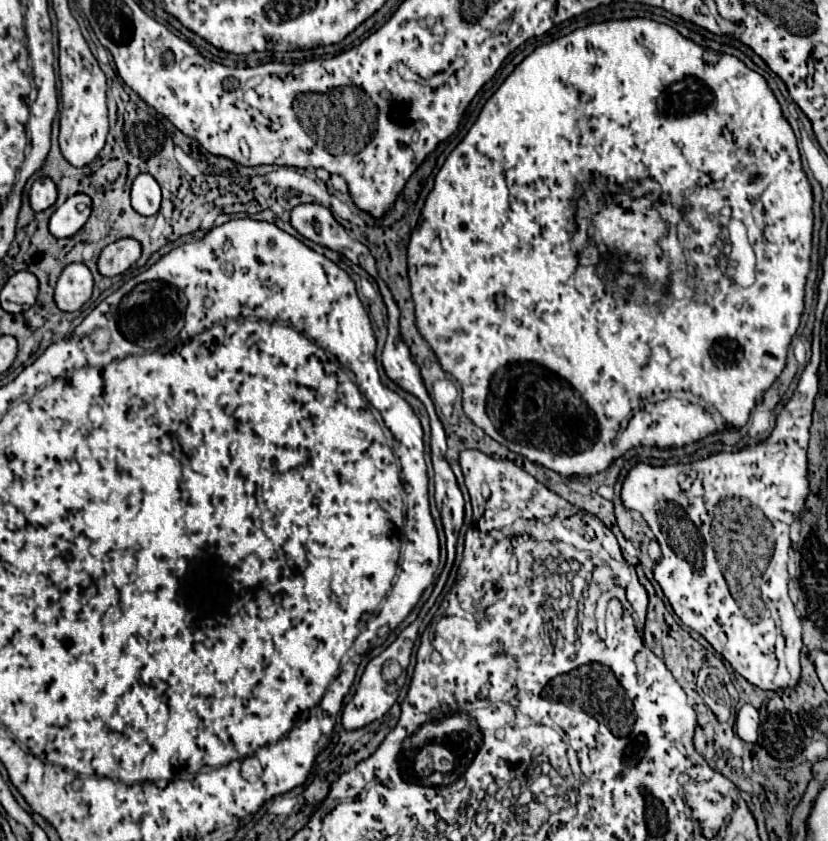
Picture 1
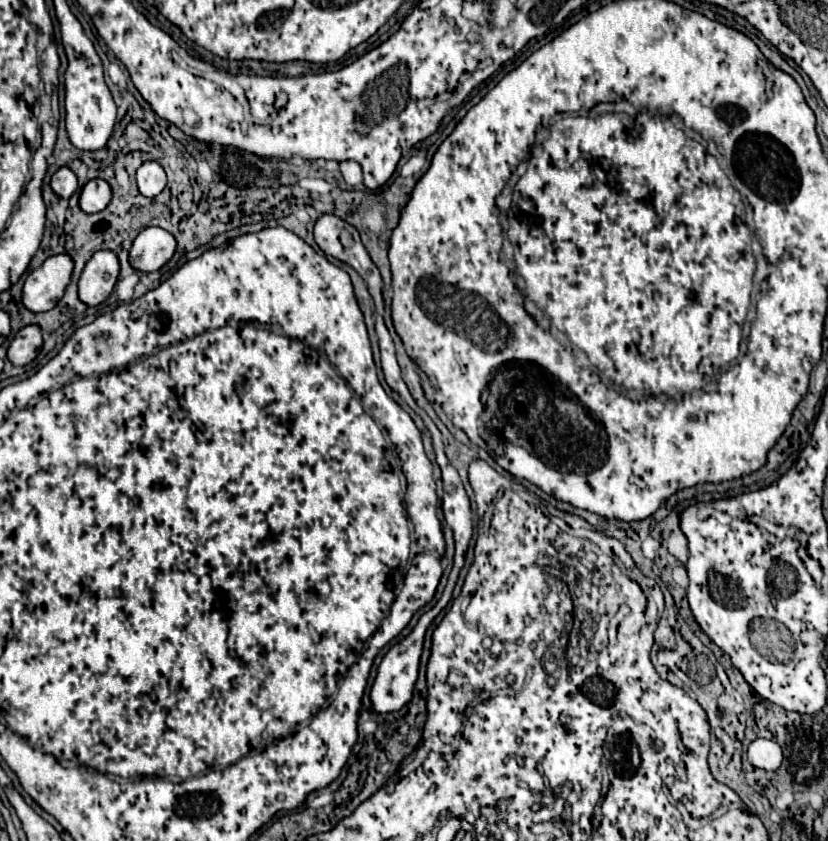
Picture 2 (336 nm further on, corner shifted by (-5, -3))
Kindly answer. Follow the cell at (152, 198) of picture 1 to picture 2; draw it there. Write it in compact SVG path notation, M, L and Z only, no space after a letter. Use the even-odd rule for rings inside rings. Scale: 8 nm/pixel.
M146 161L142 163L142 167L136 171L136 181L138 181L138 189L144 197L156 197L162 193L162 189L166 187L166 173L162 169L160 163L156 161Z

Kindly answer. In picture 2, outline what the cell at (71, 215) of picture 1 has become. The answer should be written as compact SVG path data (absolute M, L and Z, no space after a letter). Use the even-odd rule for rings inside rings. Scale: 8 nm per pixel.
M92 179L82 187L80 193L80 209L88 215L100 213L112 199L110 185L104 179Z

